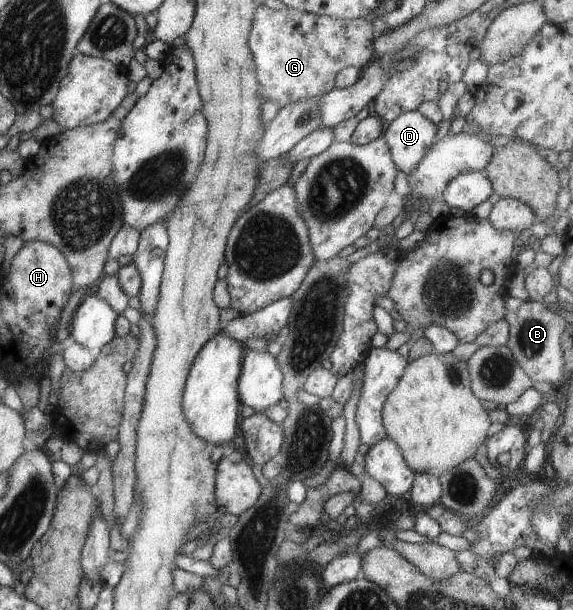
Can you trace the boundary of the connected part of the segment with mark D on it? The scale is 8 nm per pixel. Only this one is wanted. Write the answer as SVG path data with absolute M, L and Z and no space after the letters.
M416 110L401 112L384 127L383 137L389 148L394 166L406 177L435 141L436 125Z

